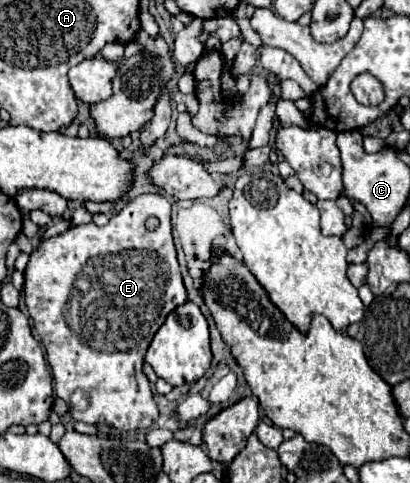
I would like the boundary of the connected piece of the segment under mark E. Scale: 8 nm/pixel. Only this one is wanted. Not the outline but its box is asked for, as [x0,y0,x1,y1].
[24,195,188,431]

